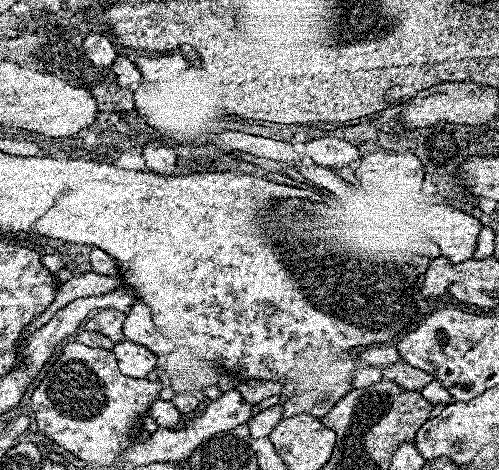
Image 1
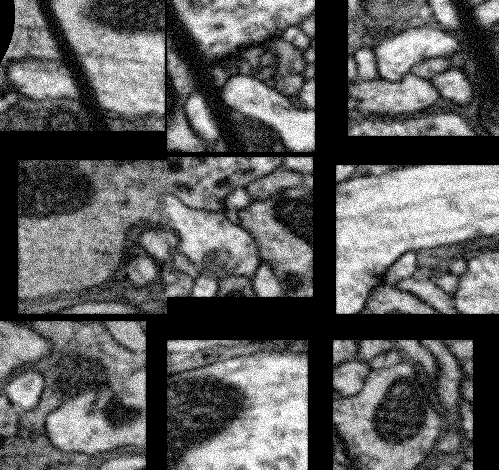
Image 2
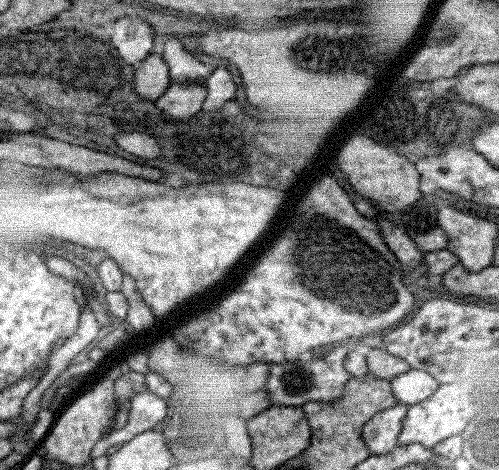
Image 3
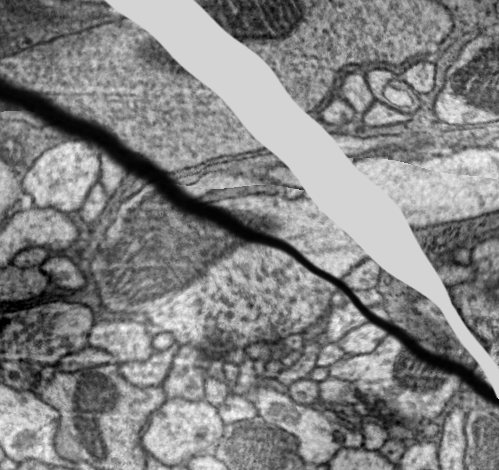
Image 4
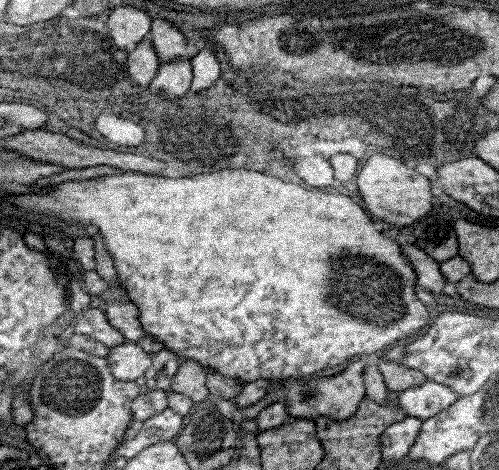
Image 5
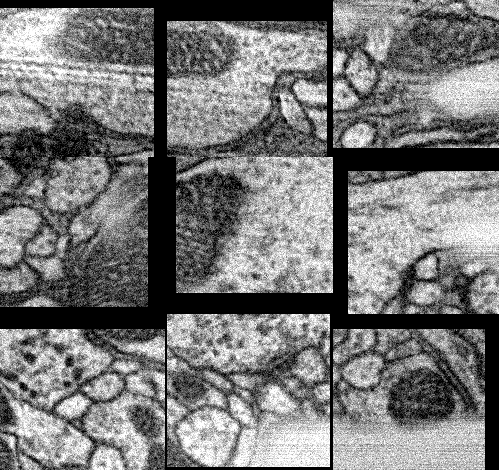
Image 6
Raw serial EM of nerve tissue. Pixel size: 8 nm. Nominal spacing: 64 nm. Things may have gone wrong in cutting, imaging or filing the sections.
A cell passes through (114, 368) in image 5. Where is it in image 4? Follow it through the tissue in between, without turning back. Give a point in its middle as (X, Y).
(362, 339)

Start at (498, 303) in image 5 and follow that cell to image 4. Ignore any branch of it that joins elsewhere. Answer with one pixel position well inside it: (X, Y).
(15, 284)

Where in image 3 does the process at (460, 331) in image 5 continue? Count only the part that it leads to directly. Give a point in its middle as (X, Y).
(450, 340)

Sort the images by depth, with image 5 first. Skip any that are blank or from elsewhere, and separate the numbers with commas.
5, 3, 6, 1, 2, 4

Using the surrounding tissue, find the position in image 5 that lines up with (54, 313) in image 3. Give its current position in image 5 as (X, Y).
(32, 293)

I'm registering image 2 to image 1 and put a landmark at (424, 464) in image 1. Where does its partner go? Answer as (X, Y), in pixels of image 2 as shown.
(247, 278)

